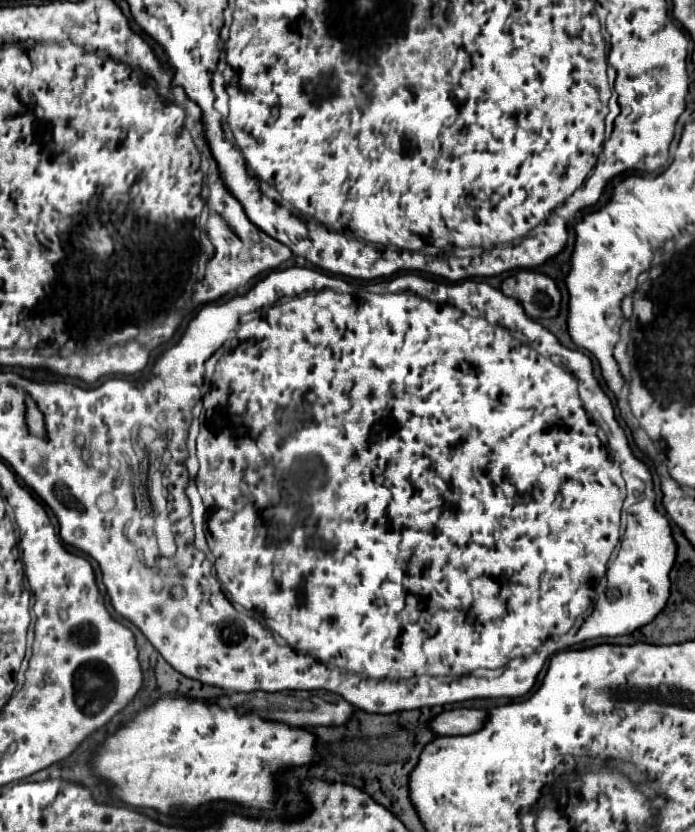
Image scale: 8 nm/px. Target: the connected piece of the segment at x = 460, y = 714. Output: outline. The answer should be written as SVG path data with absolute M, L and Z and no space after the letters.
M451 709L431 721L431 729L441 735L469 735L479 731L487 721L487 711L481 709Z

